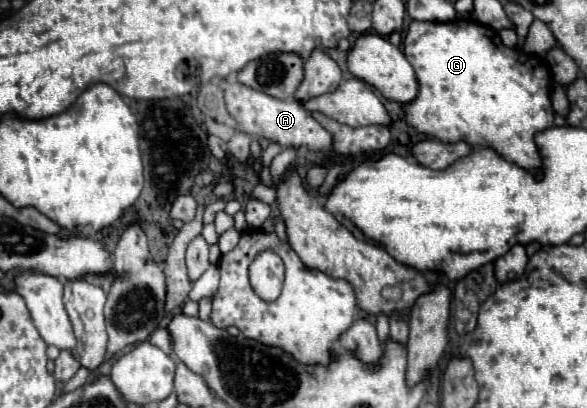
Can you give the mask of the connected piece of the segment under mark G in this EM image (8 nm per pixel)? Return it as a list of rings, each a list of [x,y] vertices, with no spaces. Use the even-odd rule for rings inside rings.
[[[470,20],[452,22],[412,22],[404,38],[404,56],[416,70],[420,84],[418,98],[406,104],[406,122],[418,132],[428,134],[440,142],[466,142],[470,148],[492,148],[504,160],[528,170],[536,178],[542,176],[542,160],[536,148],[536,132],[554,126],[554,108],[550,98],[552,74],[542,58],[522,56],[514,48],[500,42],[498,32]]]

